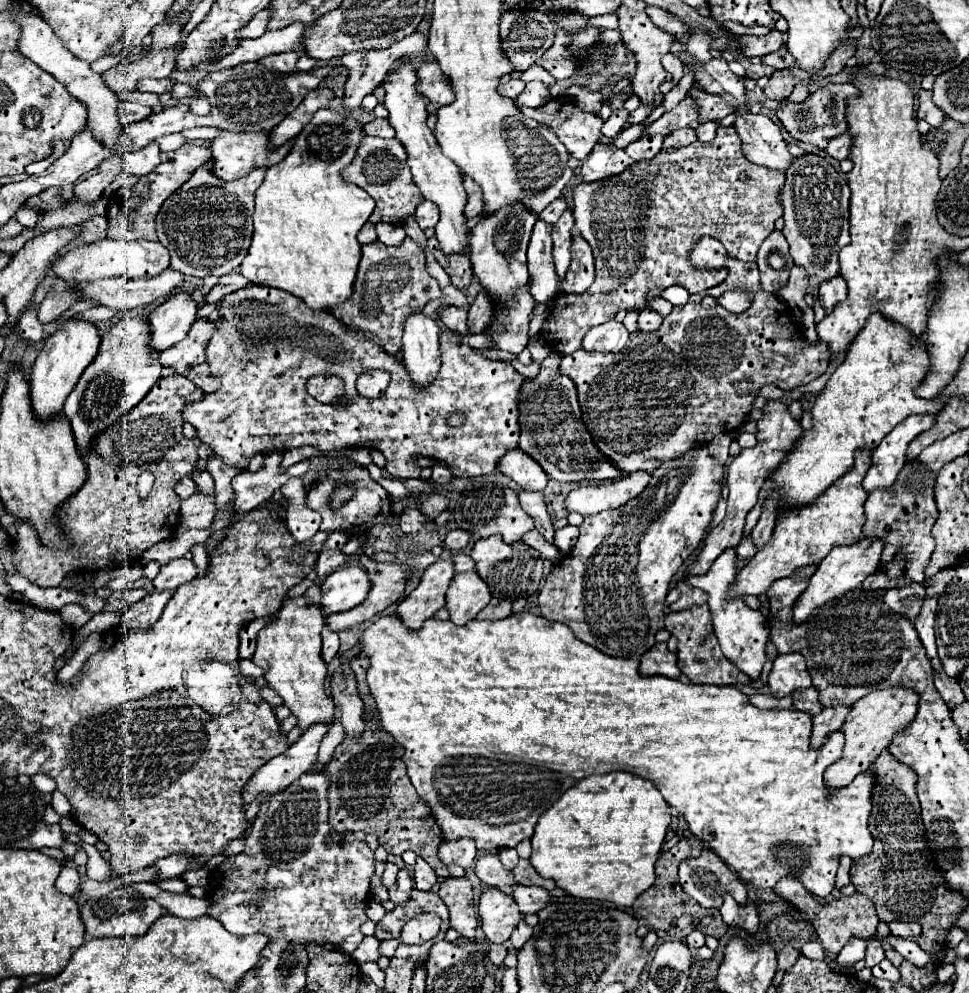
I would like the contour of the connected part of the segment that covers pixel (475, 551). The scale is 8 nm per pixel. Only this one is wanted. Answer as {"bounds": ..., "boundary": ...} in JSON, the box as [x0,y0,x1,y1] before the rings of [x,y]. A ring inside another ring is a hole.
{"bounds":[470,535,542,601],"boundary":[[[498,535],[478,539],[472,547],[470,557],[476,561],[476,573],[484,579],[484,583],[490,587],[494,597],[516,601],[518,597],[530,597],[536,593],[538,583],[542,579],[542,557],[532,547],[524,545],[522,541],[514,545],[502,543]]]}

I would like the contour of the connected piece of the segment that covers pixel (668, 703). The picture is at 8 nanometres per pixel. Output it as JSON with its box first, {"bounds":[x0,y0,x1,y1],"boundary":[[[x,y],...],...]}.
{"bounds":[358,611,876,897],"boundary":[[[530,611],[512,613],[506,619],[496,621],[470,621],[462,627],[454,625],[452,621],[438,621],[434,617],[426,619],[426,623],[420,629],[410,629],[402,623],[402,619],[394,615],[384,615],[378,621],[374,621],[358,639],[360,653],[358,657],[364,657],[370,661],[370,667],[366,671],[366,683],[370,687],[370,693],[376,701],[380,723],[386,733],[390,733],[398,743],[404,747],[402,761],[406,763],[408,777],[412,785],[416,787],[416,793],[420,799],[424,799],[432,815],[438,823],[438,827],[444,833],[444,839],[456,841],[460,837],[468,837],[476,843],[478,849],[492,851],[502,847],[516,847],[522,839],[530,839],[534,833],[534,825],[540,819],[542,813],[546,813],[554,801],[558,801],[574,783],[588,777],[590,773],[610,773],[610,771],[628,771],[638,777],[644,777],[652,781],[666,803],[674,807],[680,815],[684,815],[690,831],[708,847],[718,853],[726,865],[730,865],[742,881],[758,887],[768,889],[774,887],[782,877],[794,875],[800,879],[800,883],[816,897],[828,897],[834,889],[834,877],[838,869],[838,861],[842,855],[848,855],[852,859],[864,857],[872,851],[874,839],[868,831],[868,819],[872,811],[872,791],[876,783],[876,775],[872,771],[864,771],[858,775],[850,787],[842,789],[830,789],[824,783],[824,771],[830,767],[830,763],[836,763],[842,757],[844,747],[844,735],[842,731],[834,731],[826,735],[824,745],[820,749],[810,747],[810,735],[812,735],[812,715],[806,715],[806,711],[796,709],[768,709],[762,711],[750,703],[750,697],[742,693],[736,687],[718,687],[718,685],[694,685],[694,683],[682,683],[678,679],[670,677],[642,677],[638,673],[638,661],[636,659],[616,659],[608,657],[604,653],[598,653],[594,647],[582,643],[574,637],[574,633],[564,623],[554,623],[544,619],[542,615],[534,615]]]}

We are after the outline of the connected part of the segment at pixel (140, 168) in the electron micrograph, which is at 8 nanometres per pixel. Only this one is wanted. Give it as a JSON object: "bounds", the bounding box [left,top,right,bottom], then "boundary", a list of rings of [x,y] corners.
{"bounds":[122,143,160,175],"boundary":[[[148,143],[138,151],[130,151],[124,155],[122,173],[130,175],[148,175],[160,163],[160,147],[158,143]]]}

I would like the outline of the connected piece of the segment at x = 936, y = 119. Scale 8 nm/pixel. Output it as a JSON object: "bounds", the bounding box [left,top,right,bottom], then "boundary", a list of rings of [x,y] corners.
{"bounds":[916,89,944,127],"boundary":[[[926,89],[918,91],[918,111],[916,111],[916,117],[928,121],[932,127],[940,127],[940,123],[944,121],[944,113],[932,103],[932,91],[926,91]]]}

